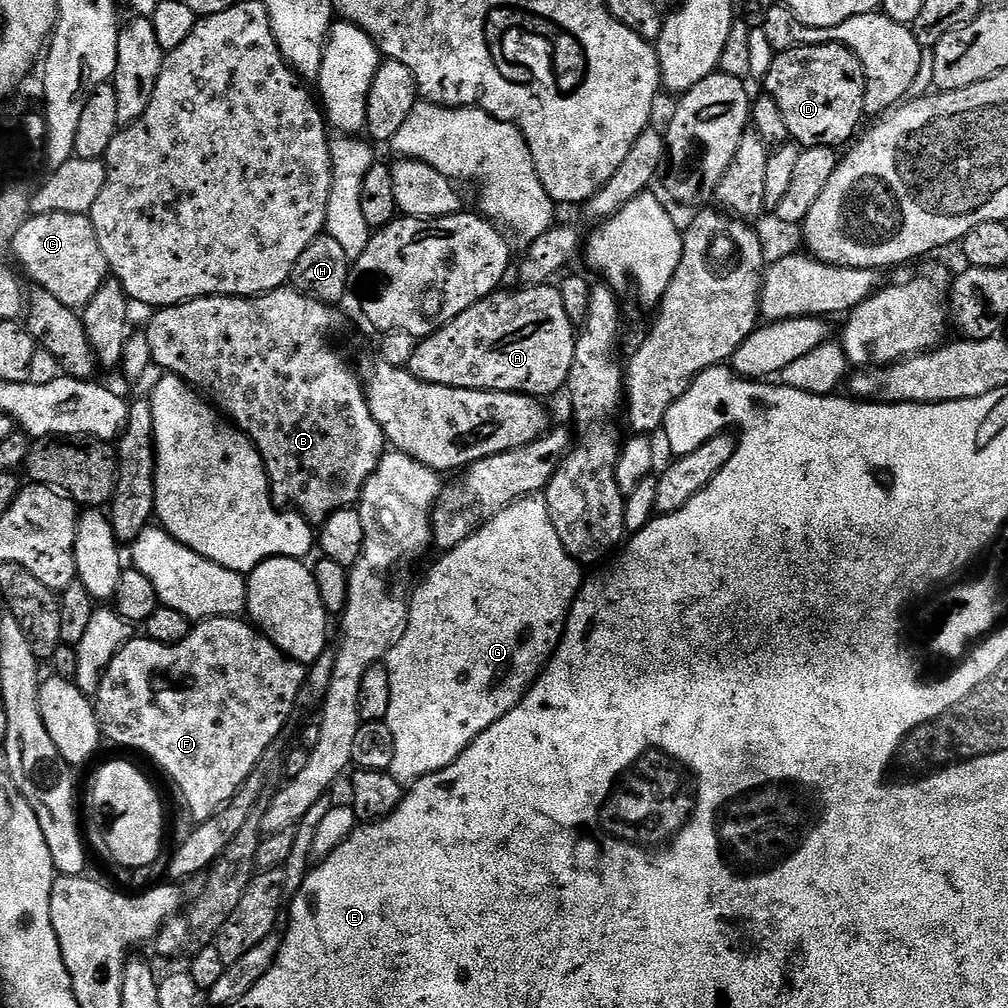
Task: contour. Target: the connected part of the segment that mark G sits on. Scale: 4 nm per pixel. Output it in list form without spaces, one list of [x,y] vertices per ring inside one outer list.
[[[543,495],[526,496],[522,500],[514,501],[502,514],[494,514],[486,526],[479,528],[466,542],[447,549],[444,556],[429,572],[428,577],[420,584],[420,589],[410,596],[408,605],[408,625],[402,634],[402,638],[386,657],[386,667],[390,674],[390,710],[386,717],[386,723],[390,726],[390,734],[394,734],[394,762],[390,769],[392,777],[405,786],[411,786],[431,772],[442,770],[450,766],[461,756],[478,734],[482,734],[494,722],[515,708],[529,688],[535,684],[540,673],[544,671],[545,664],[556,653],[560,640],[564,637],[564,625],[568,623],[568,612],[572,608],[572,601],[576,598],[582,583],[581,565],[573,560],[572,555],[562,546],[558,538],[558,530],[554,530],[554,522],[550,518],[548,504]]]

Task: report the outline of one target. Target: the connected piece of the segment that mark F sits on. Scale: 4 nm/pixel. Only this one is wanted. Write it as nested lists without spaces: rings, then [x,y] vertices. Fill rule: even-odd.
[[[213,616],[210,620],[197,623],[192,632],[180,644],[159,644],[147,638],[133,638],[121,649],[110,662],[101,678],[101,686],[96,692],[94,703],[96,717],[100,719],[100,731],[116,744],[124,748],[133,748],[144,756],[149,756],[170,779],[176,783],[178,791],[184,795],[184,804],[193,816],[193,821],[199,822],[214,818],[216,812],[228,805],[240,792],[242,785],[261,767],[260,759],[268,752],[268,747],[280,736],[280,731],[288,724],[296,704],[300,700],[300,691],[304,688],[306,679],[305,665],[290,659],[281,652],[274,642],[269,640],[259,628],[253,626],[247,619],[231,616]]]

